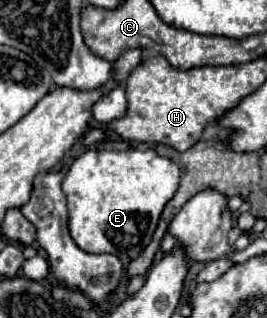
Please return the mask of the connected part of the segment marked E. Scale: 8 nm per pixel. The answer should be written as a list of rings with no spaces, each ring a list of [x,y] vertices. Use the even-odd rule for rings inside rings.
[[[88,150],[84,152],[80,158],[74,160],[74,164],[70,166],[62,182],[62,190],[68,198],[70,236],[84,252],[90,252],[90,254],[108,252],[118,256],[124,264],[136,260],[152,242],[160,214],[168,204],[168,200],[178,190],[178,180],[180,180],[178,164],[166,156],[156,154],[154,150],[144,150],[144,152],[142,150],[124,150],[124,152]]]

